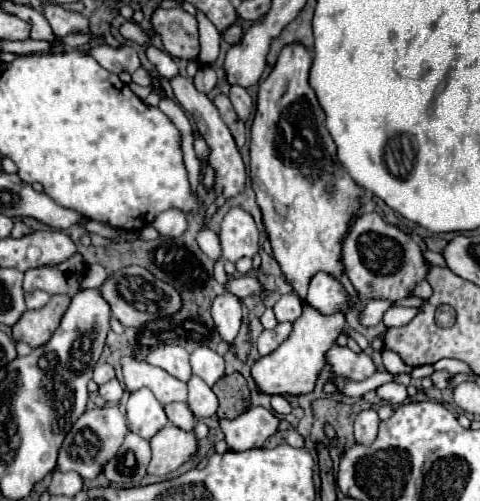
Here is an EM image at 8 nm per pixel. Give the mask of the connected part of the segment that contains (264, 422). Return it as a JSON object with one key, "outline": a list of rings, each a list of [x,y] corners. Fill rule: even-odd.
{"outline":[[[251,408],[235,420],[219,420],[225,432],[225,442],[229,450],[241,452],[251,448],[261,448],[263,442],[277,432],[279,418],[265,408]]]}

